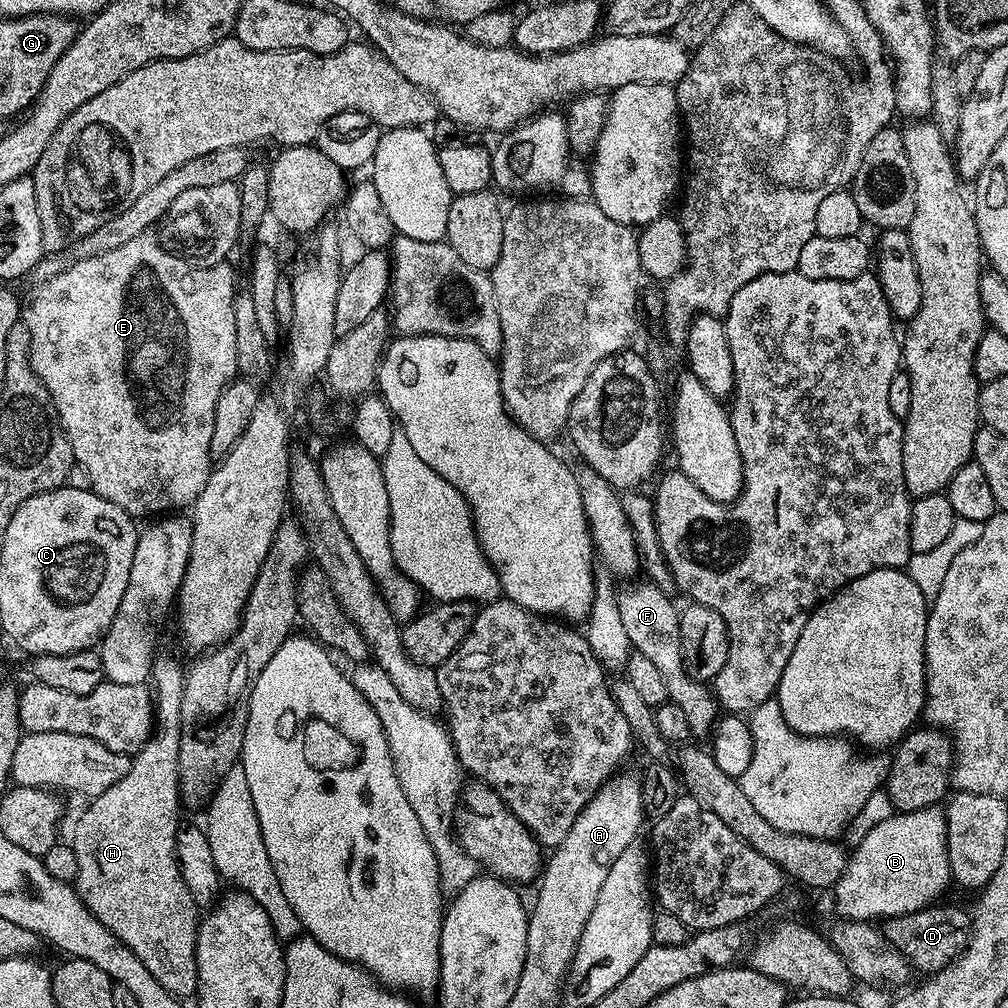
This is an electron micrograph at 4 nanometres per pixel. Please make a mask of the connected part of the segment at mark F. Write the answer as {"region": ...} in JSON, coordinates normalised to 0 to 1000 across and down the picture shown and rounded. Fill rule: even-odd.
{"region":[[[631,577],[620,578],[623,580],[619,584],[616,582],[611,588],[614,608],[617,609],[618,623],[621,625],[626,642],[633,649],[638,649],[648,661],[653,661],[653,666],[657,668],[657,674],[661,676],[663,693],[666,697],[677,700],[677,705],[685,716],[687,730],[694,732],[692,730],[700,729],[699,731],[701,731],[712,715],[712,699],[707,684],[701,678],[690,675],[680,664],[679,646],[675,640],[675,607],[673,603],[667,600],[666,594],[668,592],[664,588],[658,587],[652,579],[646,577],[640,577],[640,579],[627,578]]]}

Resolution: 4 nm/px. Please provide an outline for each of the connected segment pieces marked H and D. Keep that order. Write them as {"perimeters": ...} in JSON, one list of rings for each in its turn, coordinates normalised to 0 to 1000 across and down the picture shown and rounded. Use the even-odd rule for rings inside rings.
{"perimeters":[[[[156,650],[151,657],[149,686],[153,695],[153,721],[151,729],[130,751],[129,761],[113,780],[90,795],[91,798],[75,813],[71,821],[69,836],[73,851],[77,851],[77,867],[73,874],[75,885],[85,895],[89,907],[109,923],[145,957],[145,962],[169,982],[169,986],[180,990],[194,987],[194,922],[196,902],[186,883],[179,866],[175,850],[175,829],[181,821],[179,815],[179,761],[177,760],[177,740],[181,720],[181,685],[185,663],[171,651]]],[[[922,899],[894,909],[884,909],[876,914],[877,930],[894,944],[906,961],[914,960],[917,966],[933,964],[943,952],[948,952],[960,938],[962,909],[952,901]]]]}

